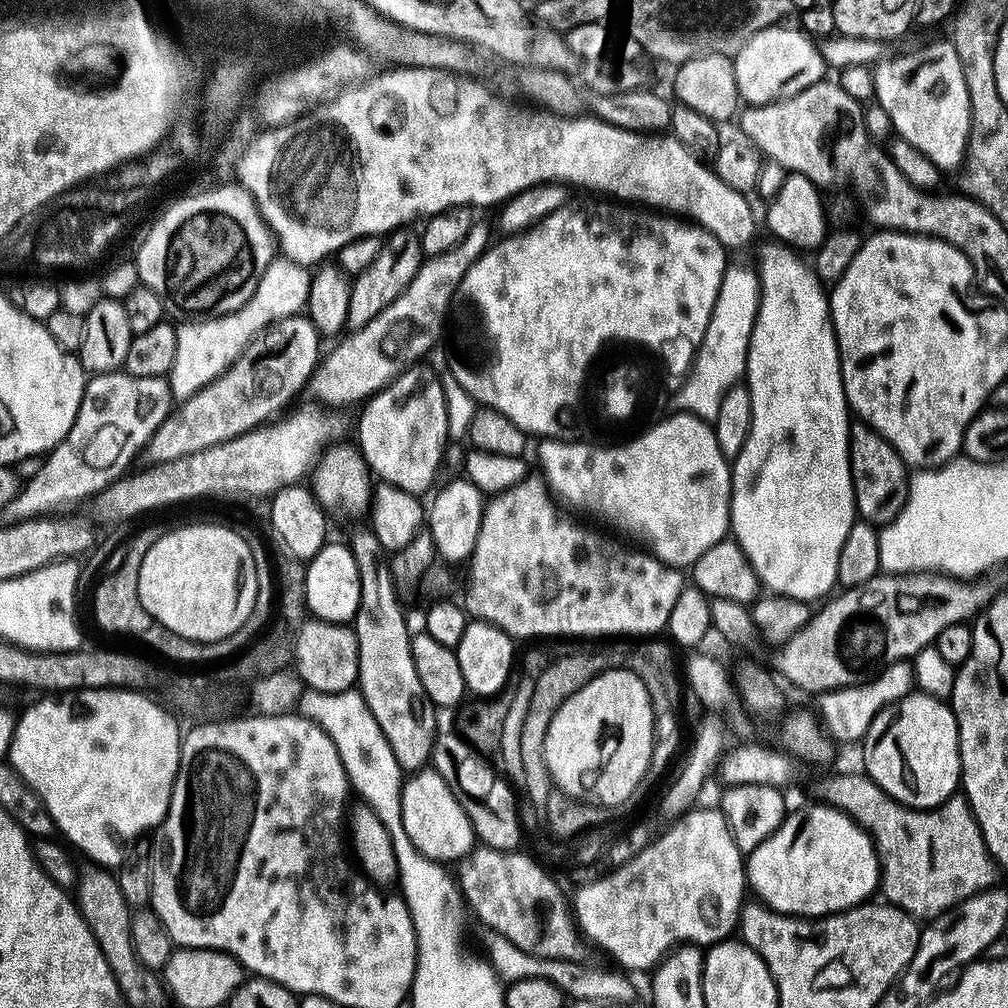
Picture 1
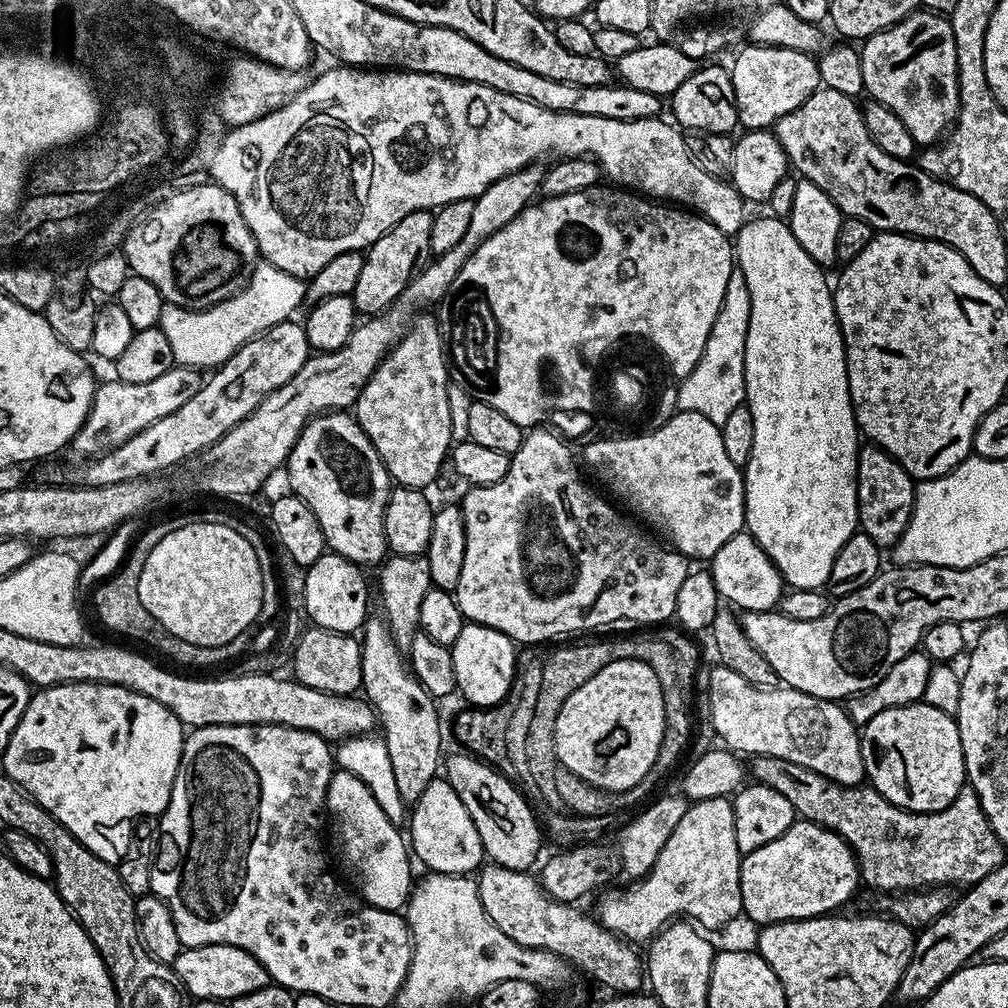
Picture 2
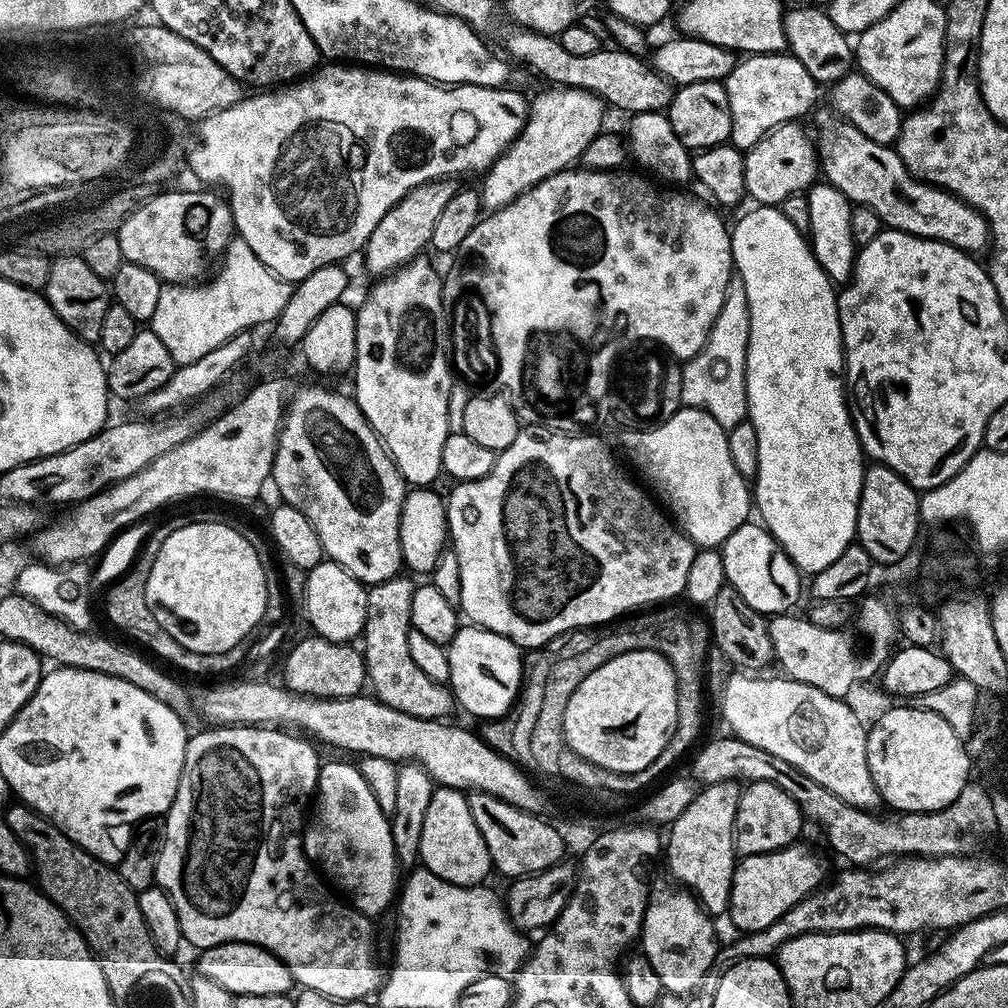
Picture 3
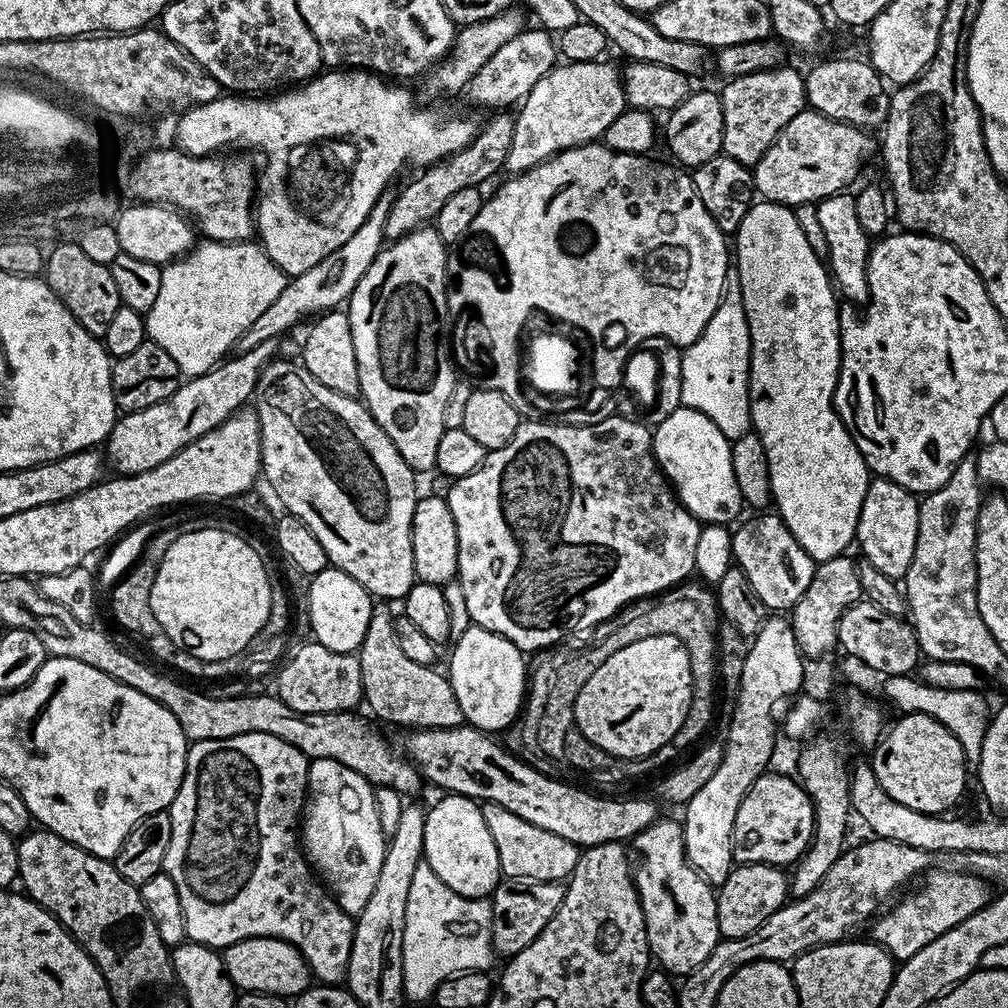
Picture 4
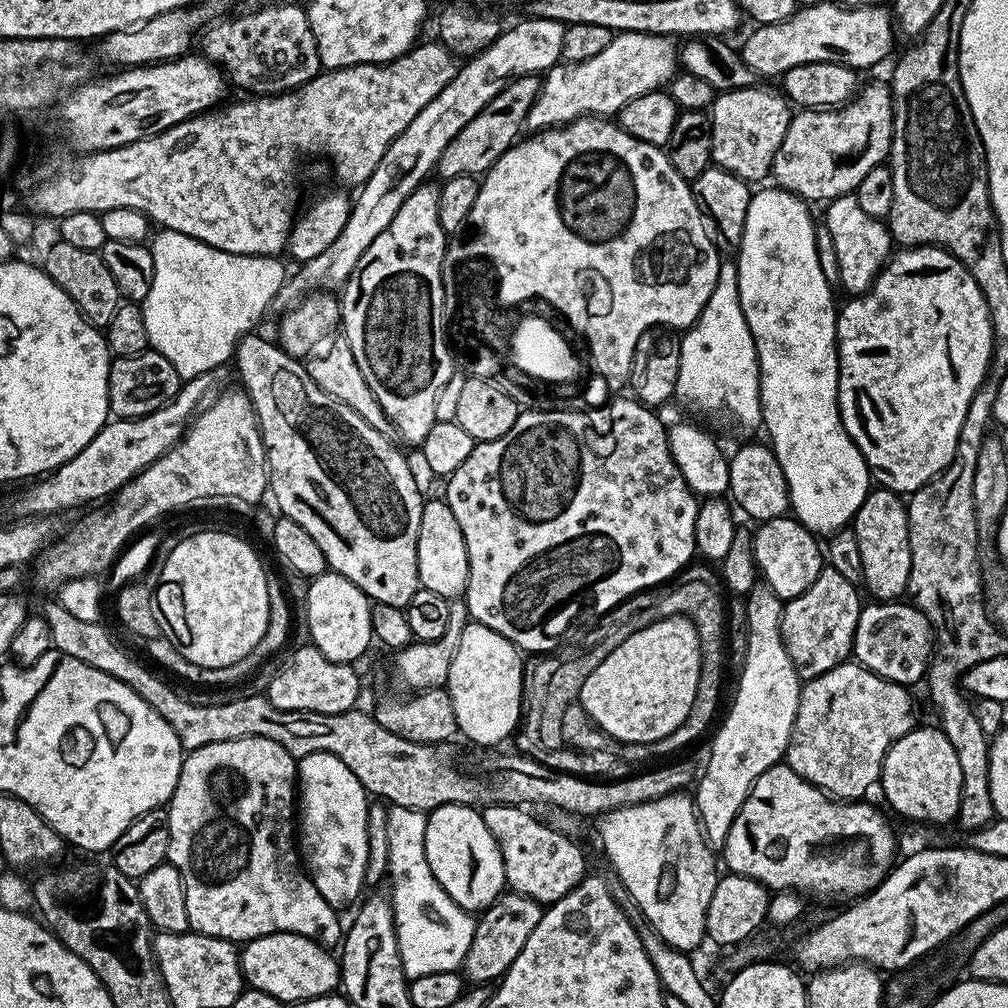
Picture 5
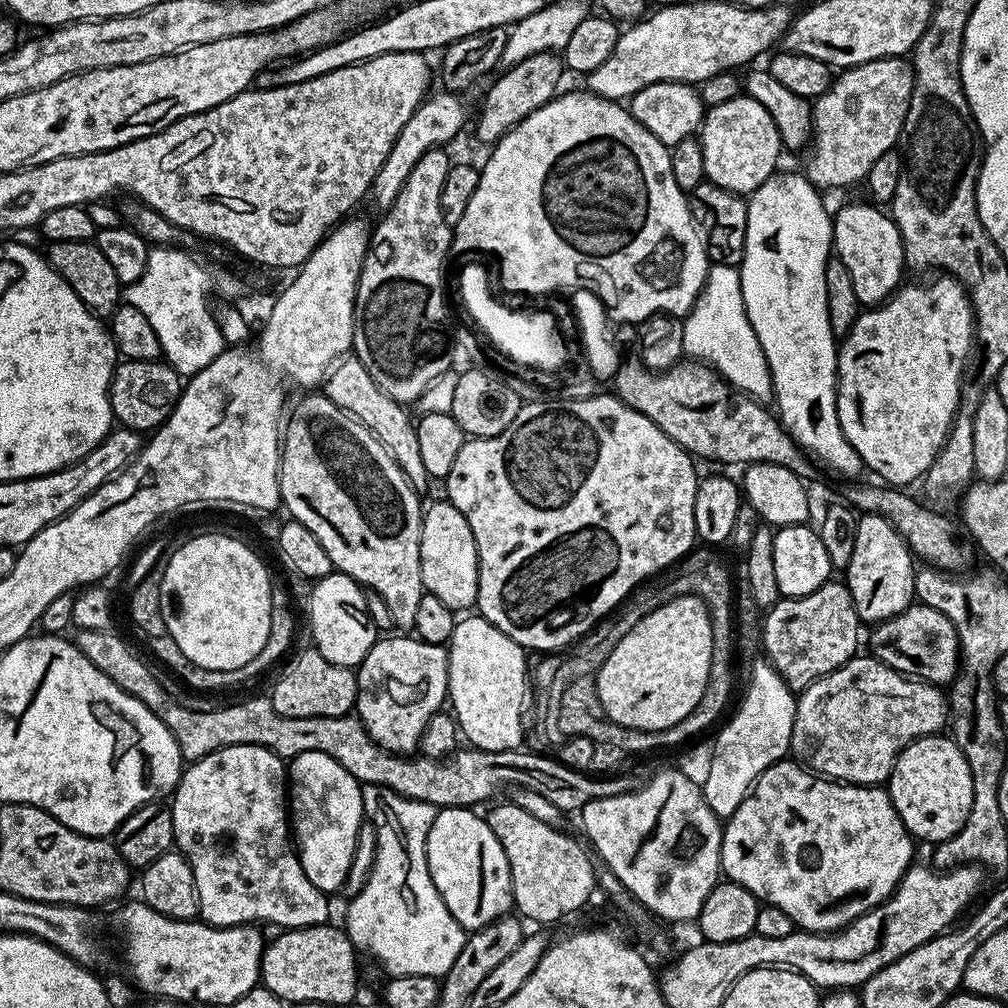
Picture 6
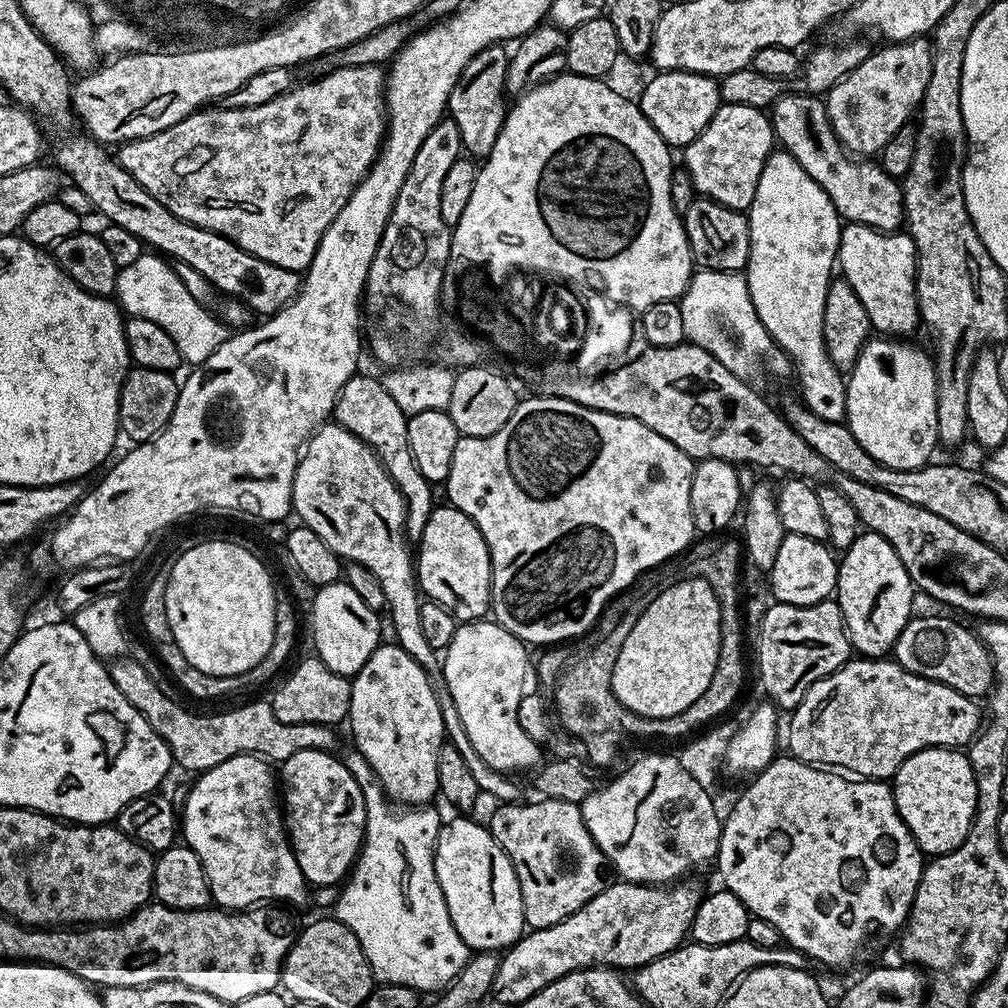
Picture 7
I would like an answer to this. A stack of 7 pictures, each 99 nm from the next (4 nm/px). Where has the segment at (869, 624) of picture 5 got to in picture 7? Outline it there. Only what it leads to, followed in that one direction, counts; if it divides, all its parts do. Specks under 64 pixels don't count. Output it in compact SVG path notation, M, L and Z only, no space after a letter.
M913 615L902 634L898 634L894 659L906 670L937 680L964 696L980 698L980 695L991 693L994 687L992 656L988 648L973 629L971 632L966 625L948 616Z

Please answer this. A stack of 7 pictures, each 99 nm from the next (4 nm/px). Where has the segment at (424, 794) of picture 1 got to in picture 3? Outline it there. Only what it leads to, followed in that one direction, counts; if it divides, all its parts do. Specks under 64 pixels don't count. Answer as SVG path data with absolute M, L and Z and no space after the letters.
M437 787L426 809L426 822L422 822L420 860L438 878L461 886L480 886L488 872L493 871L490 850L474 826L474 814L470 814L467 795L458 788Z

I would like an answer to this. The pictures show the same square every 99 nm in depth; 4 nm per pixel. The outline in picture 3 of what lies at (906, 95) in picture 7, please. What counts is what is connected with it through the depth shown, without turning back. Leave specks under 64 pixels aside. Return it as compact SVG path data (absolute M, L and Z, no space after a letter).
M793 122L778 126L766 138L762 138L753 148L744 152L744 165L746 166L746 193L756 199L760 206L778 206L786 198L799 196L805 190L812 187L818 180L818 157L813 137L806 131L803 123Z

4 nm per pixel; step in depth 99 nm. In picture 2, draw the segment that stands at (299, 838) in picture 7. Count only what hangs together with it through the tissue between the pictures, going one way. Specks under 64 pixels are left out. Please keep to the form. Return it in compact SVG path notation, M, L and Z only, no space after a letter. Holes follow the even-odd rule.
M343 770L333 771L328 787L327 815L332 815L336 840L340 843L340 860L352 875L355 891L365 904L387 912L400 912L412 895L413 857L409 845L400 837L401 829L382 814L374 794L355 776ZM409 856L409 857L408 857Z

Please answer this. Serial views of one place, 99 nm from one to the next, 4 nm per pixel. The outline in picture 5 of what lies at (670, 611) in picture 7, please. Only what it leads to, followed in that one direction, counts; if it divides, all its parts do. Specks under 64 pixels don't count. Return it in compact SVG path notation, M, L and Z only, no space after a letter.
M685 616L654 621L630 635L590 674L578 702L585 714L621 745L649 744L666 738L690 714L700 677L700 639Z

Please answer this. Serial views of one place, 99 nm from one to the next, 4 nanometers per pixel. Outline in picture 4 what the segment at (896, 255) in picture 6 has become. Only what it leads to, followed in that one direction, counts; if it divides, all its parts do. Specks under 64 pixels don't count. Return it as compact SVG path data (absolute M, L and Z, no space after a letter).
M848 194L828 196L825 200L816 204L816 209L818 210L818 219L820 219L822 230L826 233L826 246L828 247L826 264L830 269L831 279L834 281L839 295L843 299L845 296L848 299L845 301L856 306L867 304L870 237L858 223L858 213L854 210L852 196Z

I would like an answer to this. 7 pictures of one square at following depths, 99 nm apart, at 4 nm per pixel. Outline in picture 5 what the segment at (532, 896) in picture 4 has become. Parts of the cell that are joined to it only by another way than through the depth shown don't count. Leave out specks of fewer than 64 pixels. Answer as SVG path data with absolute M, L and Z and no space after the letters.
M511 890L501 892L500 897L489 908L479 913L476 920L474 938L470 942L470 950L466 950L466 958L462 965L467 983L472 986L488 986L499 981L514 962L514 958L522 954L526 938L530 938L543 913L544 908L536 900Z

